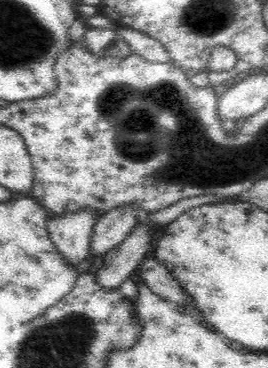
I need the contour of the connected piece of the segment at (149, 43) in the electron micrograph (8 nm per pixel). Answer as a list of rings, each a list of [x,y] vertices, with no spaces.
[[[120,28],[117,32],[123,37],[123,40],[131,47],[133,53],[138,54],[146,61],[155,61],[160,63],[171,63],[169,53],[159,40],[151,38],[149,35],[134,30],[133,28]]]

